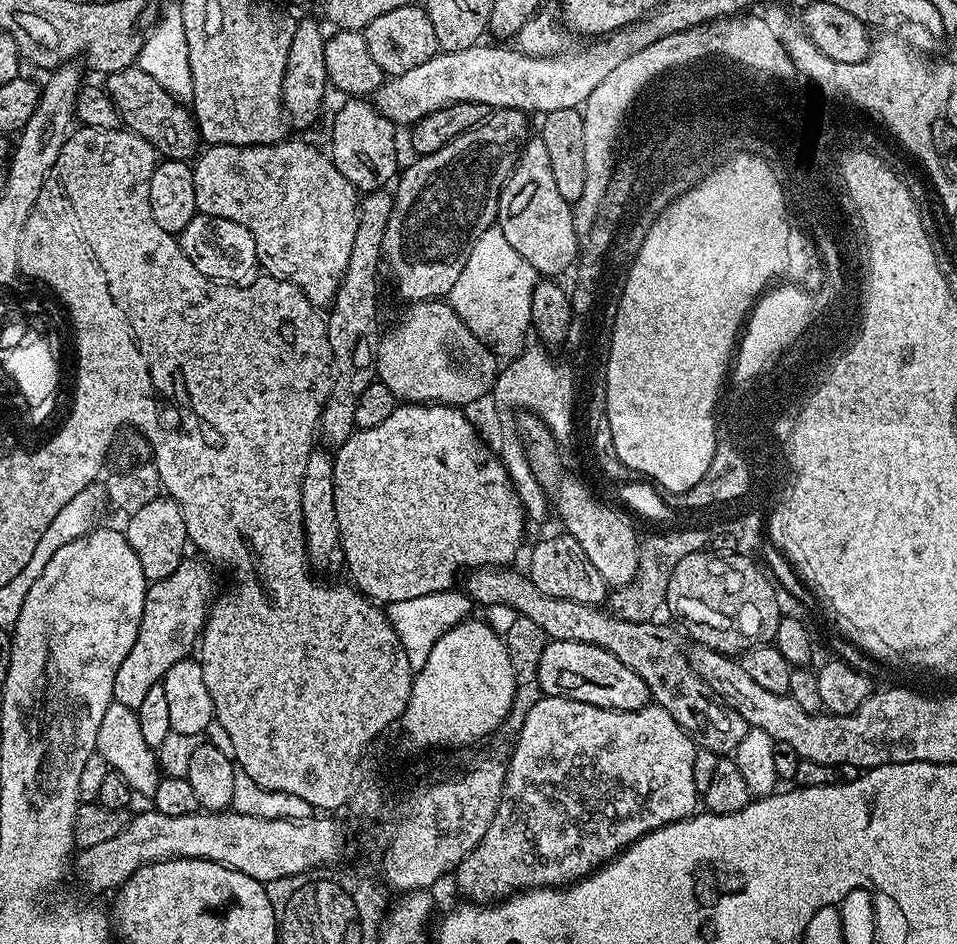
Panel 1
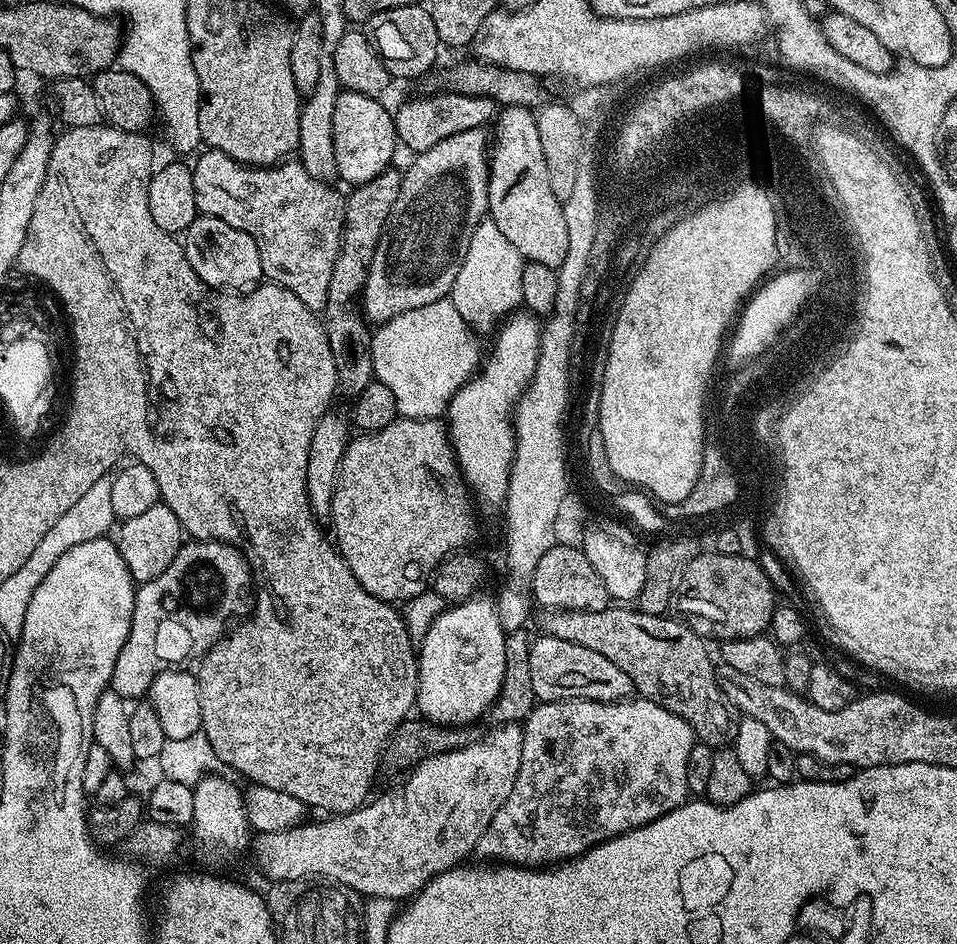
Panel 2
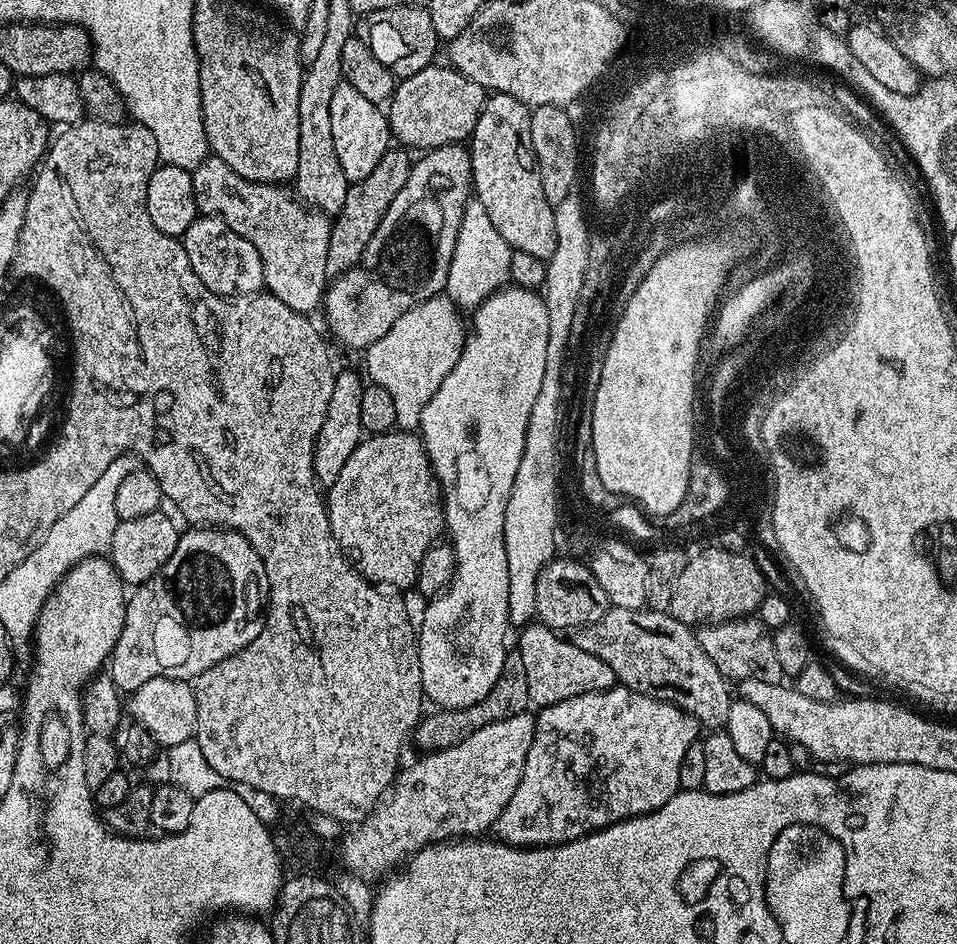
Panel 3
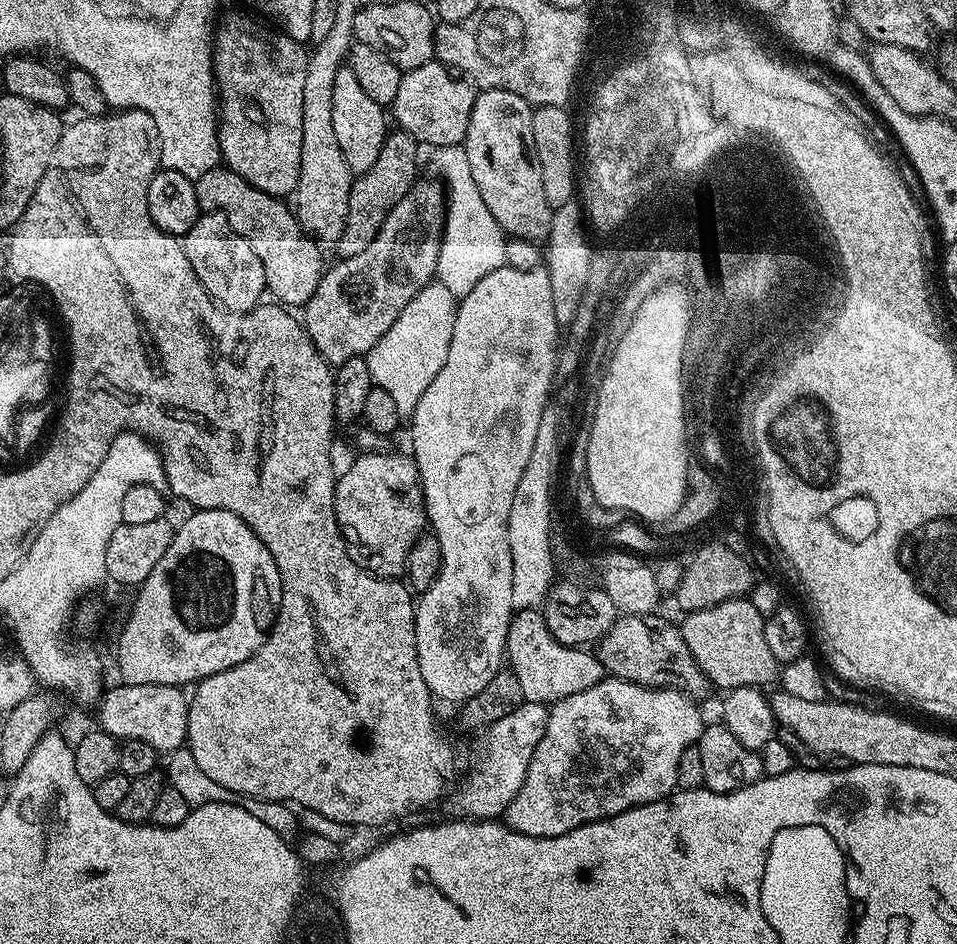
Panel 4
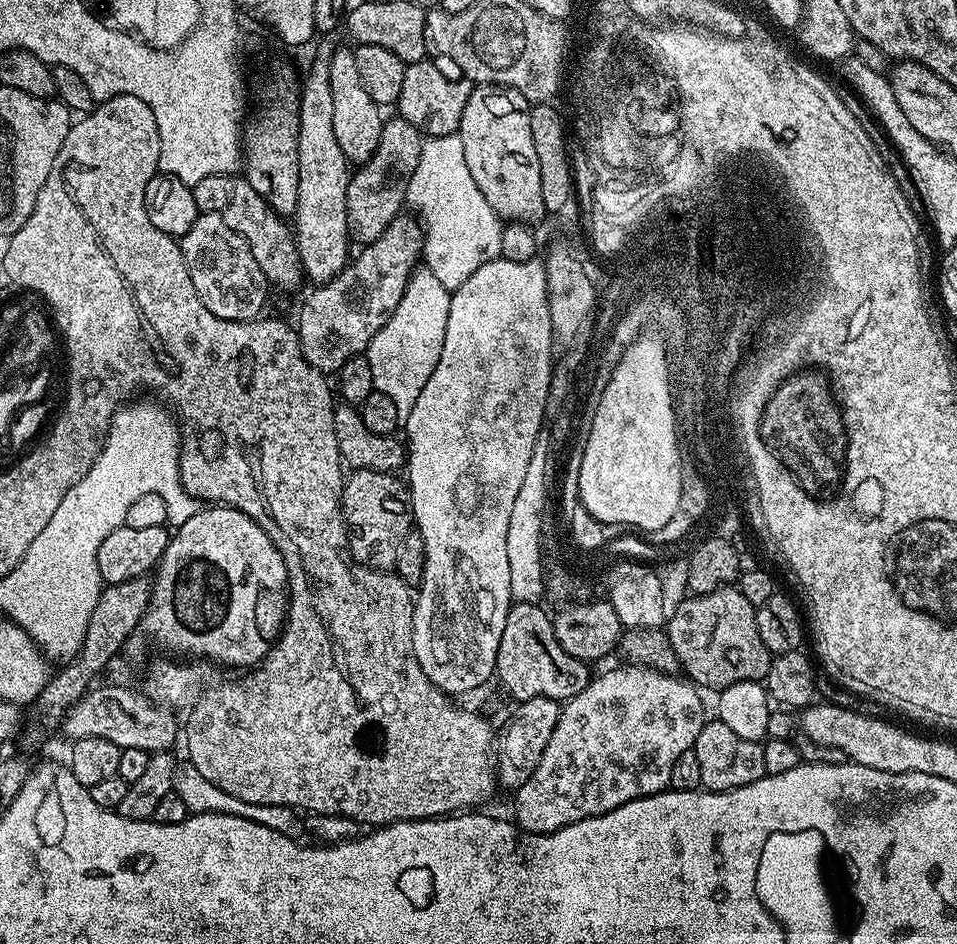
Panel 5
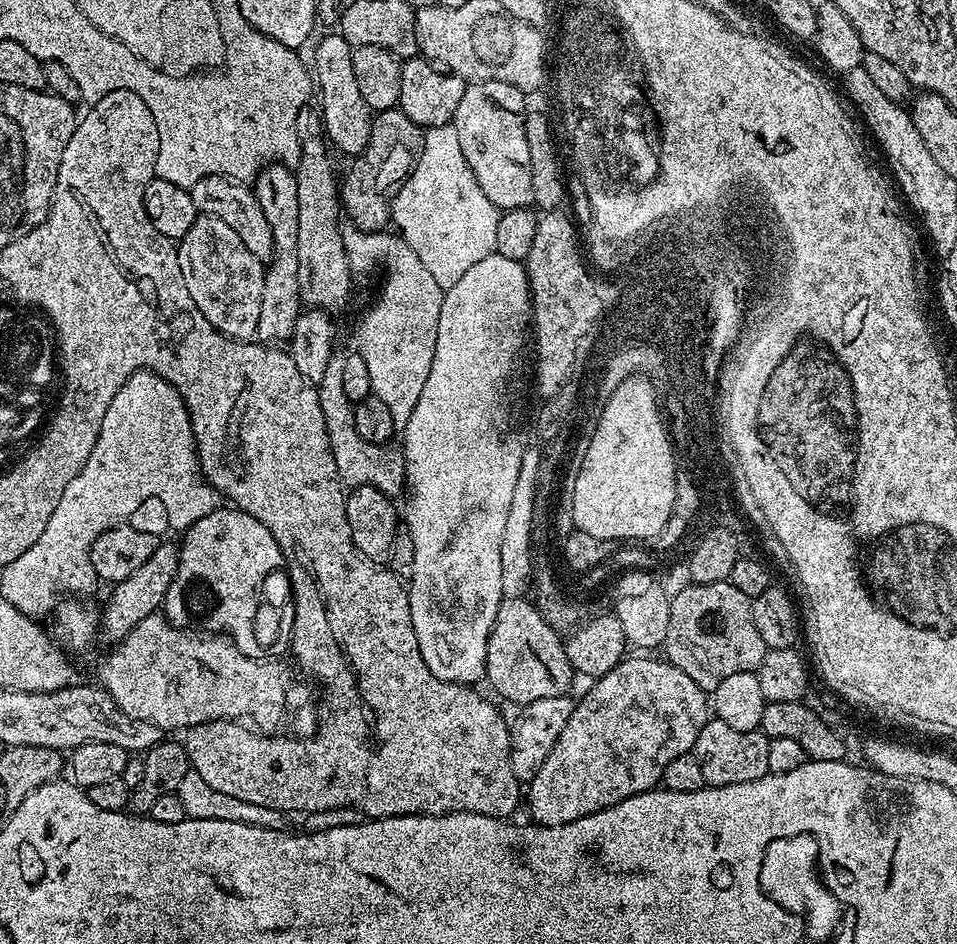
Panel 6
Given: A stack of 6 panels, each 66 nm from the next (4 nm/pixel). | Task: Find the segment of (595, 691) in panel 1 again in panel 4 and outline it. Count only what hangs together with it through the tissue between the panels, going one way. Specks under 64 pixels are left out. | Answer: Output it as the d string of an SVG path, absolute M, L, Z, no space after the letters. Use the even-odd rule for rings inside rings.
M520 610L513 615L508 627L506 664L522 688L525 701L530 704L551 706L570 694L590 690L605 679L604 665L591 651L583 647L570 648L558 642L548 632L544 616L536 610Z

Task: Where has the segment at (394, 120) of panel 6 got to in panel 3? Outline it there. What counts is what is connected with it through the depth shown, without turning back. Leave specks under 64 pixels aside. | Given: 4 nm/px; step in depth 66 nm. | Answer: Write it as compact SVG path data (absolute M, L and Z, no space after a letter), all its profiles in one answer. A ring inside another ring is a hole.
M389 147L386 154L382 154L382 162L374 166L371 174L366 178L349 183L346 202L342 202L342 210L335 213L332 233L330 234L330 250L326 250L326 270L329 277L335 278L348 272L359 264L364 257L366 246L370 246L370 238L374 238L374 230L386 218L386 210L390 210L390 202L398 198L398 190L406 186L406 178L410 178L413 157L403 147Z

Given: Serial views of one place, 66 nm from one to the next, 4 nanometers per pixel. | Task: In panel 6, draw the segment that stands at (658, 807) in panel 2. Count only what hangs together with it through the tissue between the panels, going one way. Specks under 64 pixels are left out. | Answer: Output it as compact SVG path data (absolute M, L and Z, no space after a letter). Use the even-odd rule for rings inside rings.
M648 654L632 655L621 660L618 666L614 666L614 670L610 670L606 675L599 677L593 683L596 685L581 700L577 699L575 701L570 714L570 722L566 722L566 727L563 728L562 734L558 734L558 742L554 742L554 750L550 750L546 762L542 762L542 770L538 770L538 774L534 774L534 778L526 788L526 808L528 804L528 812L532 815L529 817L535 823L545 824L546 826L562 826L566 822L574 822L578 818L586 818L590 814L598 814L598 810L606 810L631 796L637 796L643 792L651 792L663 781L666 766L670 766L670 762L674 762L674 758L678 758L678 754L686 754L695 749L698 734L702 730L702 726L710 719L710 700L706 695L705 689L700 688L698 682L694 682L694 678L689 678L686 674L682 674L682 670L678 670L678 666L668 663L667 659L651 660L648 657L651 655Z

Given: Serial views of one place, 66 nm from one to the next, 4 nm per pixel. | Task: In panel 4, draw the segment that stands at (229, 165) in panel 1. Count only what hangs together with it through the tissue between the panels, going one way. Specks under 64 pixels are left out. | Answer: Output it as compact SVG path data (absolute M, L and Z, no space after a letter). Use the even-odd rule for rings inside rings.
M227 166L211 168L194 183L201 209L223 212L233 230L242 234L246 242L250 242L266 274L265 289L269 293L273 292L277 296L273 297L281 305L307 304L314 290L318 290L318 282L326 271L326 263L320 257L321 245L300 227L295 211L289 205L287 208L283 199L250 186L250 182L231 172Z

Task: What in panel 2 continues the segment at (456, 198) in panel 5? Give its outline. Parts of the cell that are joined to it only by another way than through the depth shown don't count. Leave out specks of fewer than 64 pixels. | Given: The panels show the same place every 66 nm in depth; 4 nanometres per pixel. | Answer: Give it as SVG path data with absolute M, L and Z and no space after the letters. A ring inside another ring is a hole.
M491 218L480 221L472 232L458 278L454 278L450 293L454 310L462 314L469 329L477 328L480 332L491 333L505 317L521 307L522 270L525 263L524 257L514 250L514 246L510 246L510 241L502 235L502 230L498 230Z

